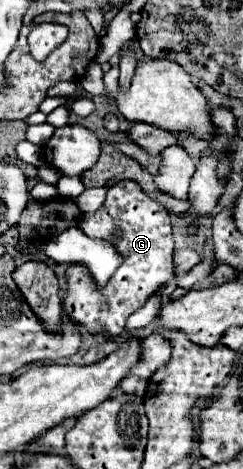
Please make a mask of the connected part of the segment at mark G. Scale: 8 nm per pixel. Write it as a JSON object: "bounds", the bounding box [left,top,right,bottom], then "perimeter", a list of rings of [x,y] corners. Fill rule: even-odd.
{"bounds":[62,180,174,336],"perimeter":[[[120,180],[116,182],[108,194],[104,204],[96,210],[96,212],[84,212],[82,220],[80,220],[80,230],[88,236],[88,238],[98,238],[98,240],[106,240],[114,246],[114,250],[124,258],[122,264],[118,266],[118,270],[110,276],[106,286],[100,286],[90,268],[86,264],[70,264],[64,272],[66,276],[66,294],[62,298],[62,306],[64,306],[64,314],[76,324],[86,328],[90,334],[100,334],[106,332],[110,336],[120,336],[124,330],[124,324],[128,320],[128,316],[132,312],[136,312],[138,308],[142,308],[146,304],[146,300],[160,290],[160,286],[164,286],[166,282],[170,282],[174,278],[174,266],[172,266],[172,254],[174,254],[174,236],[172,236],[172,220],[170,220],[170,212],[156,200],[152,200],[134,180]],[[120,228],[121,236],[115,239],[114,231]]]}

